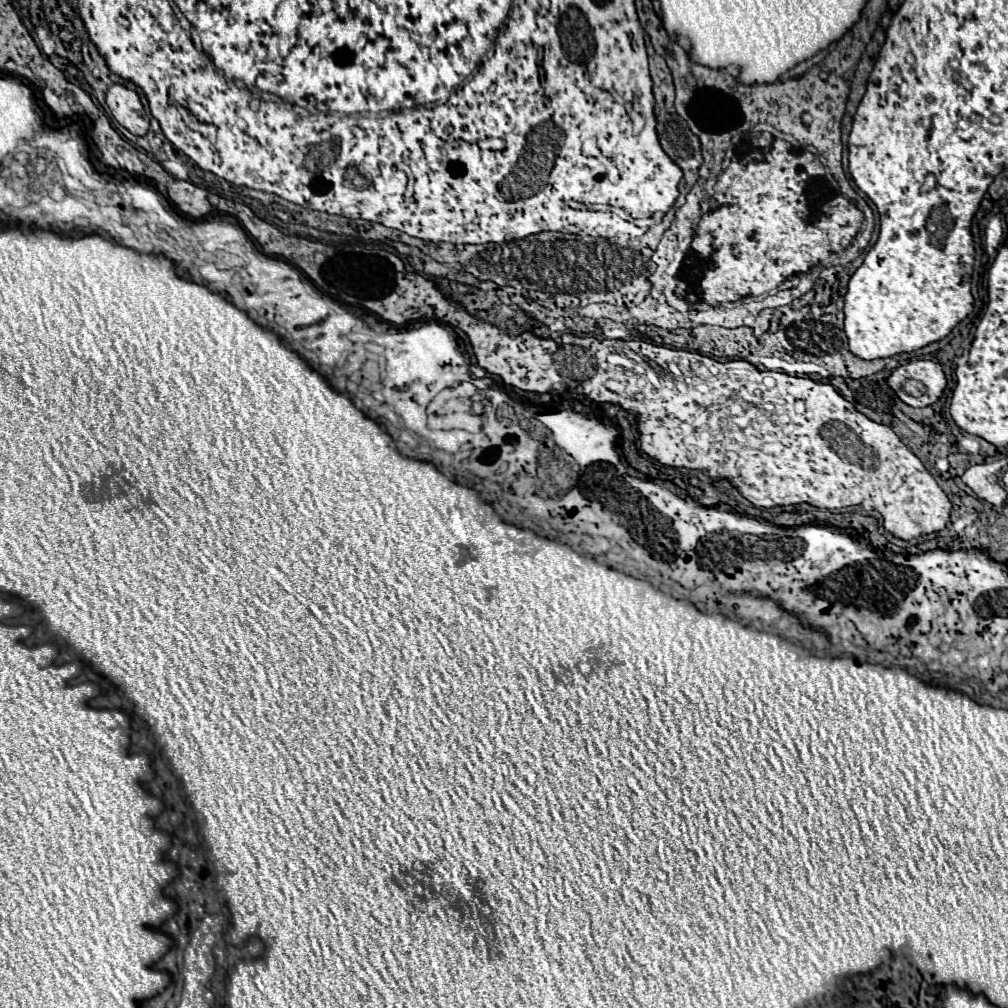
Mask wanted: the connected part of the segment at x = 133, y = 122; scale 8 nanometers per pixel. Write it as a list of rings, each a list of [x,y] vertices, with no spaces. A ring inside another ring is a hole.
[[[114,84],[108,88],[106,104],[116,122],[130,130],[134,136],[144,136],[148,132],[150,120],[144,114],[140,98],[134,90],[128,90],[122,84]]]

